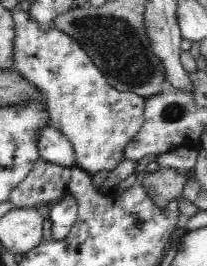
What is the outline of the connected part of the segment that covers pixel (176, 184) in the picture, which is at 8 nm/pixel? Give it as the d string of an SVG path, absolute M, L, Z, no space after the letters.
M161 168L154 173L144 173L140 178L142 186L145 188L145 193L151 200L159 206L168 205L171 201L177 200L182 195L183 185L188 181L186 176L177 172L175 168Z

